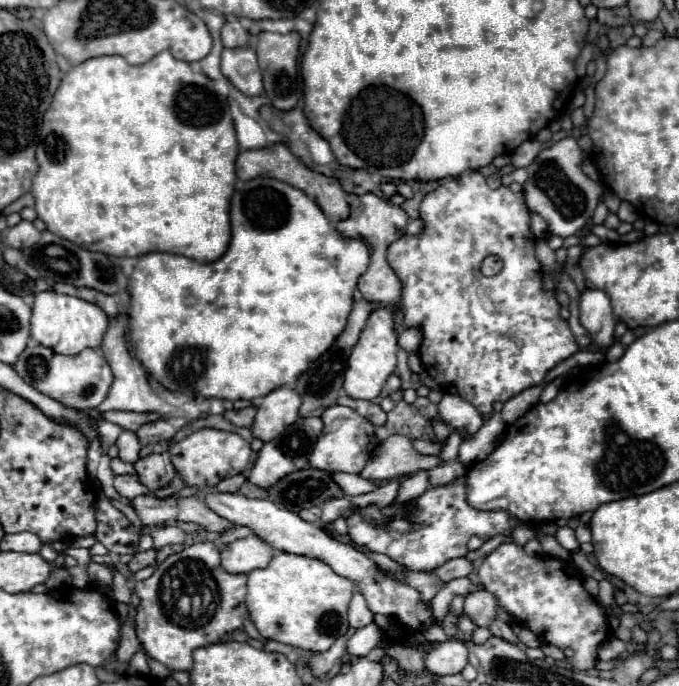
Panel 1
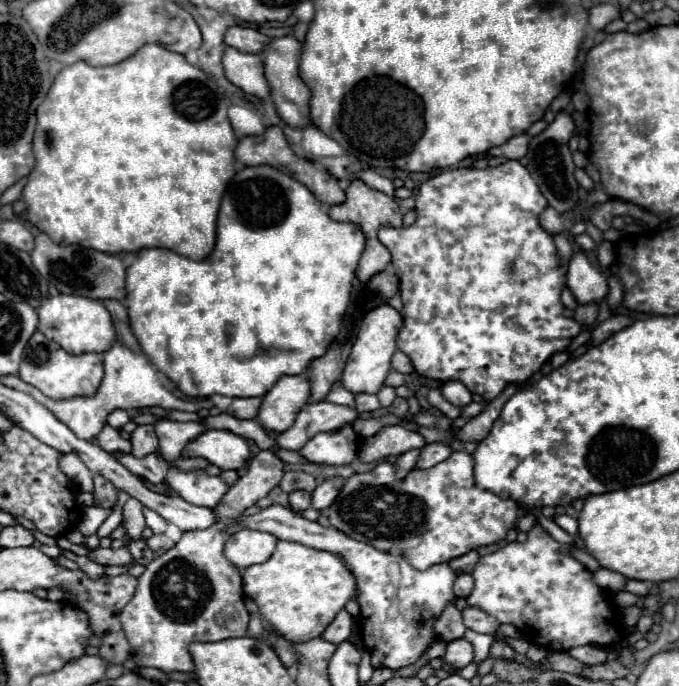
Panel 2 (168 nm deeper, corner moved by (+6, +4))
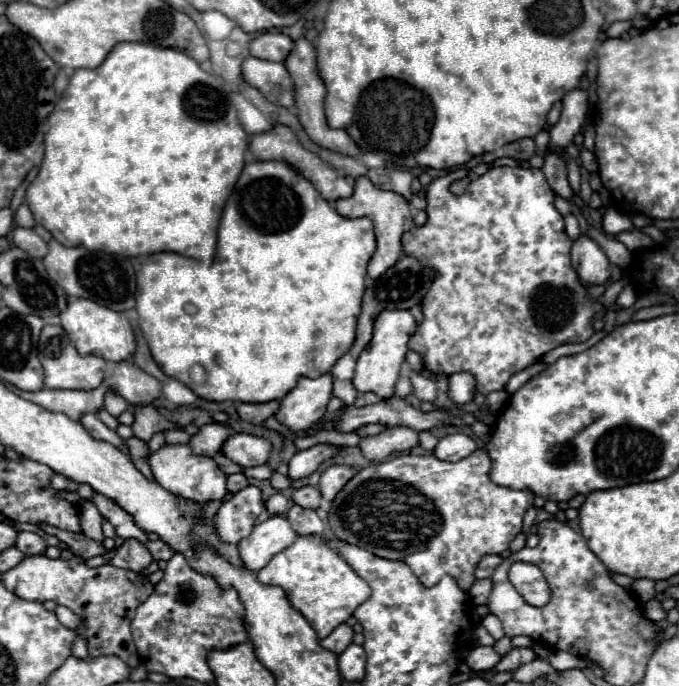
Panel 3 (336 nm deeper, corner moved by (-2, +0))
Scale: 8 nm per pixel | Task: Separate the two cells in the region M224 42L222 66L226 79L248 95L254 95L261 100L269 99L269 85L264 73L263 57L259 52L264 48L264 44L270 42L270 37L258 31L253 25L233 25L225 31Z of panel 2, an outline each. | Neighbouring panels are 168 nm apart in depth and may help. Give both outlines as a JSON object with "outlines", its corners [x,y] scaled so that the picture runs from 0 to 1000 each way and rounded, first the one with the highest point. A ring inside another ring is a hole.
{"outlines":[[[[343,36],[331,45],[330,61],[331,67],[345,69],[358,77],[381,79],[389,64],[398,61],[398,54],[373,36]]],[[[331,67],[327,96],[333,115],[359,136],[380,144],[396,144],[396,124],[389,106],[387,83],[377,77],[358,77]]]]}

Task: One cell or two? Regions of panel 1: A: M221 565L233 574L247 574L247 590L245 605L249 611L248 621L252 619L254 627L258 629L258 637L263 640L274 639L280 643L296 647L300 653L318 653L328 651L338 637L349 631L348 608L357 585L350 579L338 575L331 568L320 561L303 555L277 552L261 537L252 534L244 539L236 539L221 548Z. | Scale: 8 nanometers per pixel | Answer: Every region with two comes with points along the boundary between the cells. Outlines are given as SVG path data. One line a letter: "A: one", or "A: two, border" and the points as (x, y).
A: two, border (276, 551), (266, 566), (254, 568), (247, 574)

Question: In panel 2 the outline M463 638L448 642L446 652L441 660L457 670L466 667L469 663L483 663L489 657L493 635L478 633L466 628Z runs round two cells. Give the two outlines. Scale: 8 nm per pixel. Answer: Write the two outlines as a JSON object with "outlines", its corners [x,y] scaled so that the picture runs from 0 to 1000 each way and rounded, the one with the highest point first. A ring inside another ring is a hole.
{"outlines":[[[[686,915],[685,921],[682,930],[697,942],[697,965],[703,968],[711,966],[720,958],[728,927],[704,923],[689,915]]],[[[683,930],[670,931],[660,936],[657,950],[649,962],[658,969],[673,977],[686,972],[691,966],[697,966],[697,942]]]]}

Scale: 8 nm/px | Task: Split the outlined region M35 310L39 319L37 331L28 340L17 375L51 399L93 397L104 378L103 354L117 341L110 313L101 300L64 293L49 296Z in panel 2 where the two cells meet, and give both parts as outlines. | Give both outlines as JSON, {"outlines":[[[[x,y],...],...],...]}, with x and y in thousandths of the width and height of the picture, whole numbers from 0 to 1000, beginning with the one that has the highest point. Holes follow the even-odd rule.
{"outlines":[[[[87,427],[65,436],[57,449],[52,449],[57,471],[54,483],[65,491],[81,497],[94,512],[106,516],[149,515],[153,516],[172,497],[166,469],[159,452],[149,437],[137,437],[119,430]]],[[[53,483],[41,496],[25,547],[75,582],[137,579],[153,551],[152,516],[100,515],[81,497],[74,497],[59,483]]]]}

